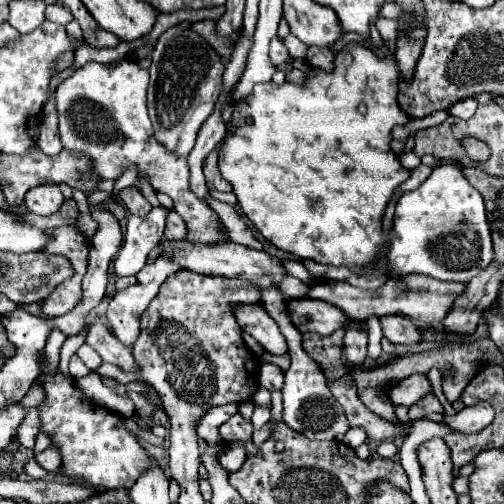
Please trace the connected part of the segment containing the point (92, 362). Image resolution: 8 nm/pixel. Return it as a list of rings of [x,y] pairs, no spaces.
[[[82,344],[82,346],[78,348],[78,356],[80,356],[80,360],[82,360],[90,370],[96,370],[96,368],[102,364],[102,358],[98,356],[98,352],[96,352],[94,348],[90,348],[88,344]]]

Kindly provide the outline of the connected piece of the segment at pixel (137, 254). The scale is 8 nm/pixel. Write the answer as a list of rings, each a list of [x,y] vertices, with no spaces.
[[[154,206],[146,216],[128,216],[124,244],[114,260],[118,276],[138,274],[144,268],[148,254],[164,238],[168,212],[166,206]]]

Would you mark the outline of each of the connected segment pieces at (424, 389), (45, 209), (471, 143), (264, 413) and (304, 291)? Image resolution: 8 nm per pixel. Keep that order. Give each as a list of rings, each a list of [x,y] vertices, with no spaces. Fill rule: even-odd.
[[[414,374],[406,380],[402,380],[400,384],[394,386],[394,390],[390,390],[390,400],[394,404],[402,404],[402,406],[412,406],[416,404],[420,398],[424,398],[426,394],[430,394],[432,386],[428,376],[424,374]]]
[[[42,184],[40,188],[32,188],[32,192],[28,192],[28,196],[24,200],[26,208],[40,216],[58,212],[62,202],[64,202],[64,196],[62,196],[60,188],[52,186],[52,184]]]
[[[464,138],[464,150],[474,162],[484,162],[488,160],[488,146],[476,138]]]
[[[256,406],[254,414],[252,414],[252,424],[254,428],[262,428],[268,420],[270,420],[270,406]]]
[[[286,276],[284,282],[280,284],[280,290],[284,294],[288,294],[290,298],[306,298],[308,296],[308,286],[294,276]]]

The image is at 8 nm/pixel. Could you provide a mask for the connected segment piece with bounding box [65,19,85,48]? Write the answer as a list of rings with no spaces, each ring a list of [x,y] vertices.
[[[75,19],[68,23],[65,28],[70,38],[77,42],[77,48],[85,43],[80,25]]]

